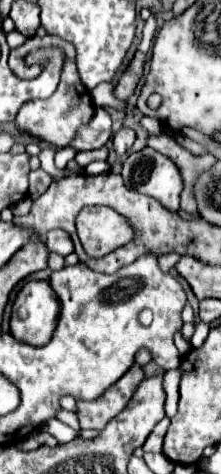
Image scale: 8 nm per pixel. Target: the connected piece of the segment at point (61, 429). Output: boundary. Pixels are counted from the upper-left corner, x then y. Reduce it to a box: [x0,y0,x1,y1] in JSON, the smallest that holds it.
[44,418,78,442]

